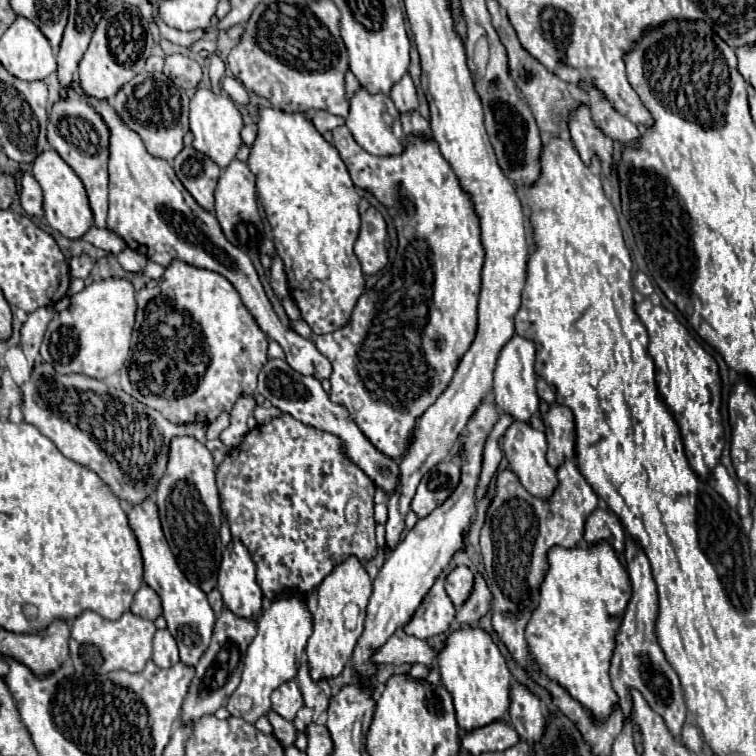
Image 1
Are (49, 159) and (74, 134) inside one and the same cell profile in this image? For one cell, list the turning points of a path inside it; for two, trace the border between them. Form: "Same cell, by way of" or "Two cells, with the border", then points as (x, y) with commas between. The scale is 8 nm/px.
Two cells, with the border (49, 147), (56, 150), (64, 159), (64, 162), (82, 180), (82, 184), (84, 184), (87, 192), (90, 210), (92, 210), (94, 225)

